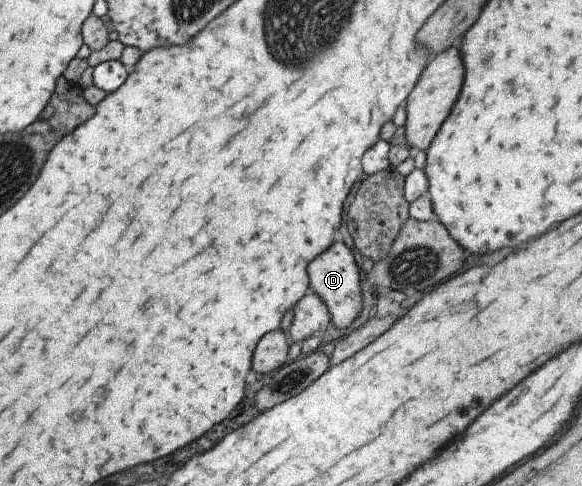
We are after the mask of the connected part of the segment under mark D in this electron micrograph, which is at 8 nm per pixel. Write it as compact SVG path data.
M332 241L323 253L308 262L306 272L309 278L309 290L316 293L327 306L334 324L333 333L343 334L344 329L358 316L362 308L360 269L356 267L350 250L343 242Z

